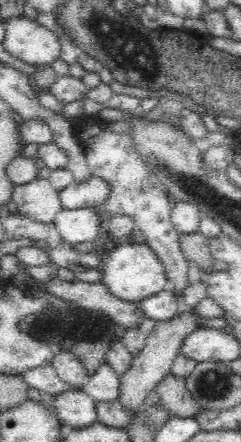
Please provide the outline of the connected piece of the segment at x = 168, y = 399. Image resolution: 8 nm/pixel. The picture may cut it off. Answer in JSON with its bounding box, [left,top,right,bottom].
[156,374,202,417]

